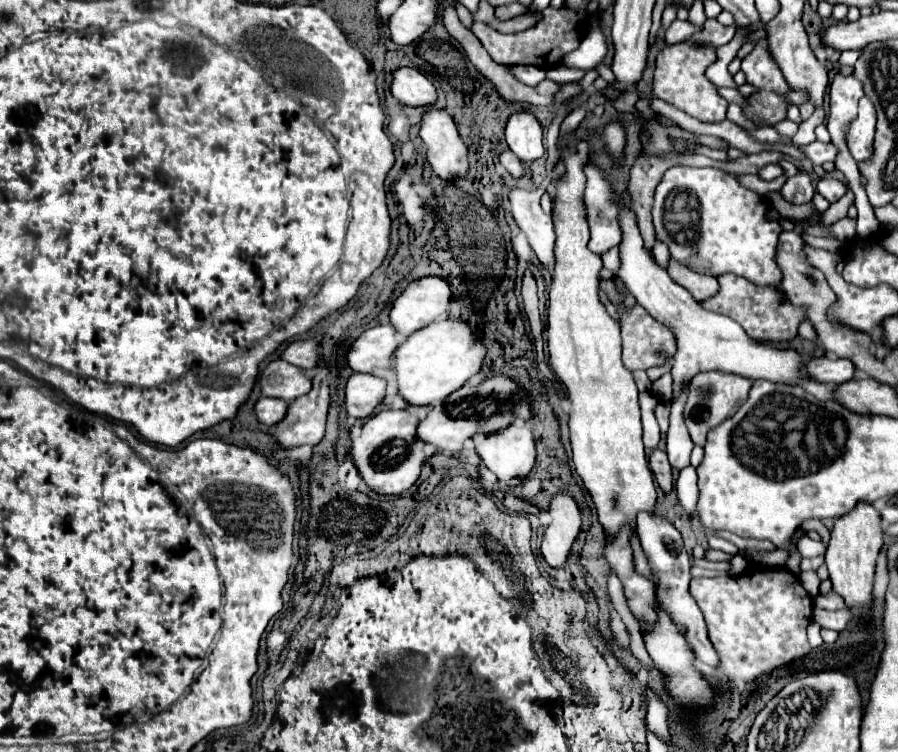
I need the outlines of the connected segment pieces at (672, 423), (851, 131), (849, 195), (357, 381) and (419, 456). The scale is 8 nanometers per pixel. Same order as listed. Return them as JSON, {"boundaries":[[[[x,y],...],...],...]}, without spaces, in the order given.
{"boundaries":[[[[689,382],[685,384],[683,392],[673,400],[671,404],[671,416],[669,416],[669,430],[667,430],[667,456],[673,468],[685,468],[689,466],[689,456],[693,450],[693,440],[687,432],[687,426],[683,422],[683,408],[689,394]]],[[[866,96],[859,100],[859,114],[845,132],[845,142],[851,156],[859,160],[867,160],[873,154],[873,136],[875,136],[875,120],[877,112],[873,102]]],[[[847,188],[847,192],[839,202],[835,202],[835,204],[831,204],[829,206],[829,210],[827,212],[823,212],[823,216],[821,218],[817,218],[817,224],[819,226],[829,226],[829,224],[833,224],[833,222],[837,222],[837,220],[841,220],[841,218],[845,218],[847,216],[847,210],[849,210],[849,206],[853,204],[853,192]]],[[[353,374],[347,382],[347,412],[353,418],[369,418],[385,398],[385,380],[373,374]]],[[[381,410],[369,418],[359,438],[351,440],[351,458],[357,464],[367,486],[379,494],[403,494],[409,490],[425,462],[425,442],[417,436],[419,418],[407,410]]]]}

